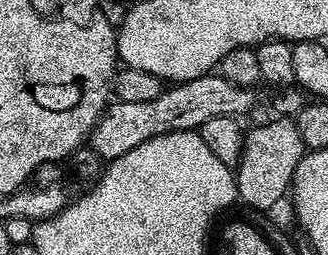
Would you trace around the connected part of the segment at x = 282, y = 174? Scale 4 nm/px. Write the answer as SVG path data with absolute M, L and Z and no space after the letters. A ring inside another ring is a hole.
M286 116L262 124L245 133L242 143L242 154L235 169L238 197L241 203L266 212L276 205L289 191L293 183L296 166L305 156L303 139L293 119Z

